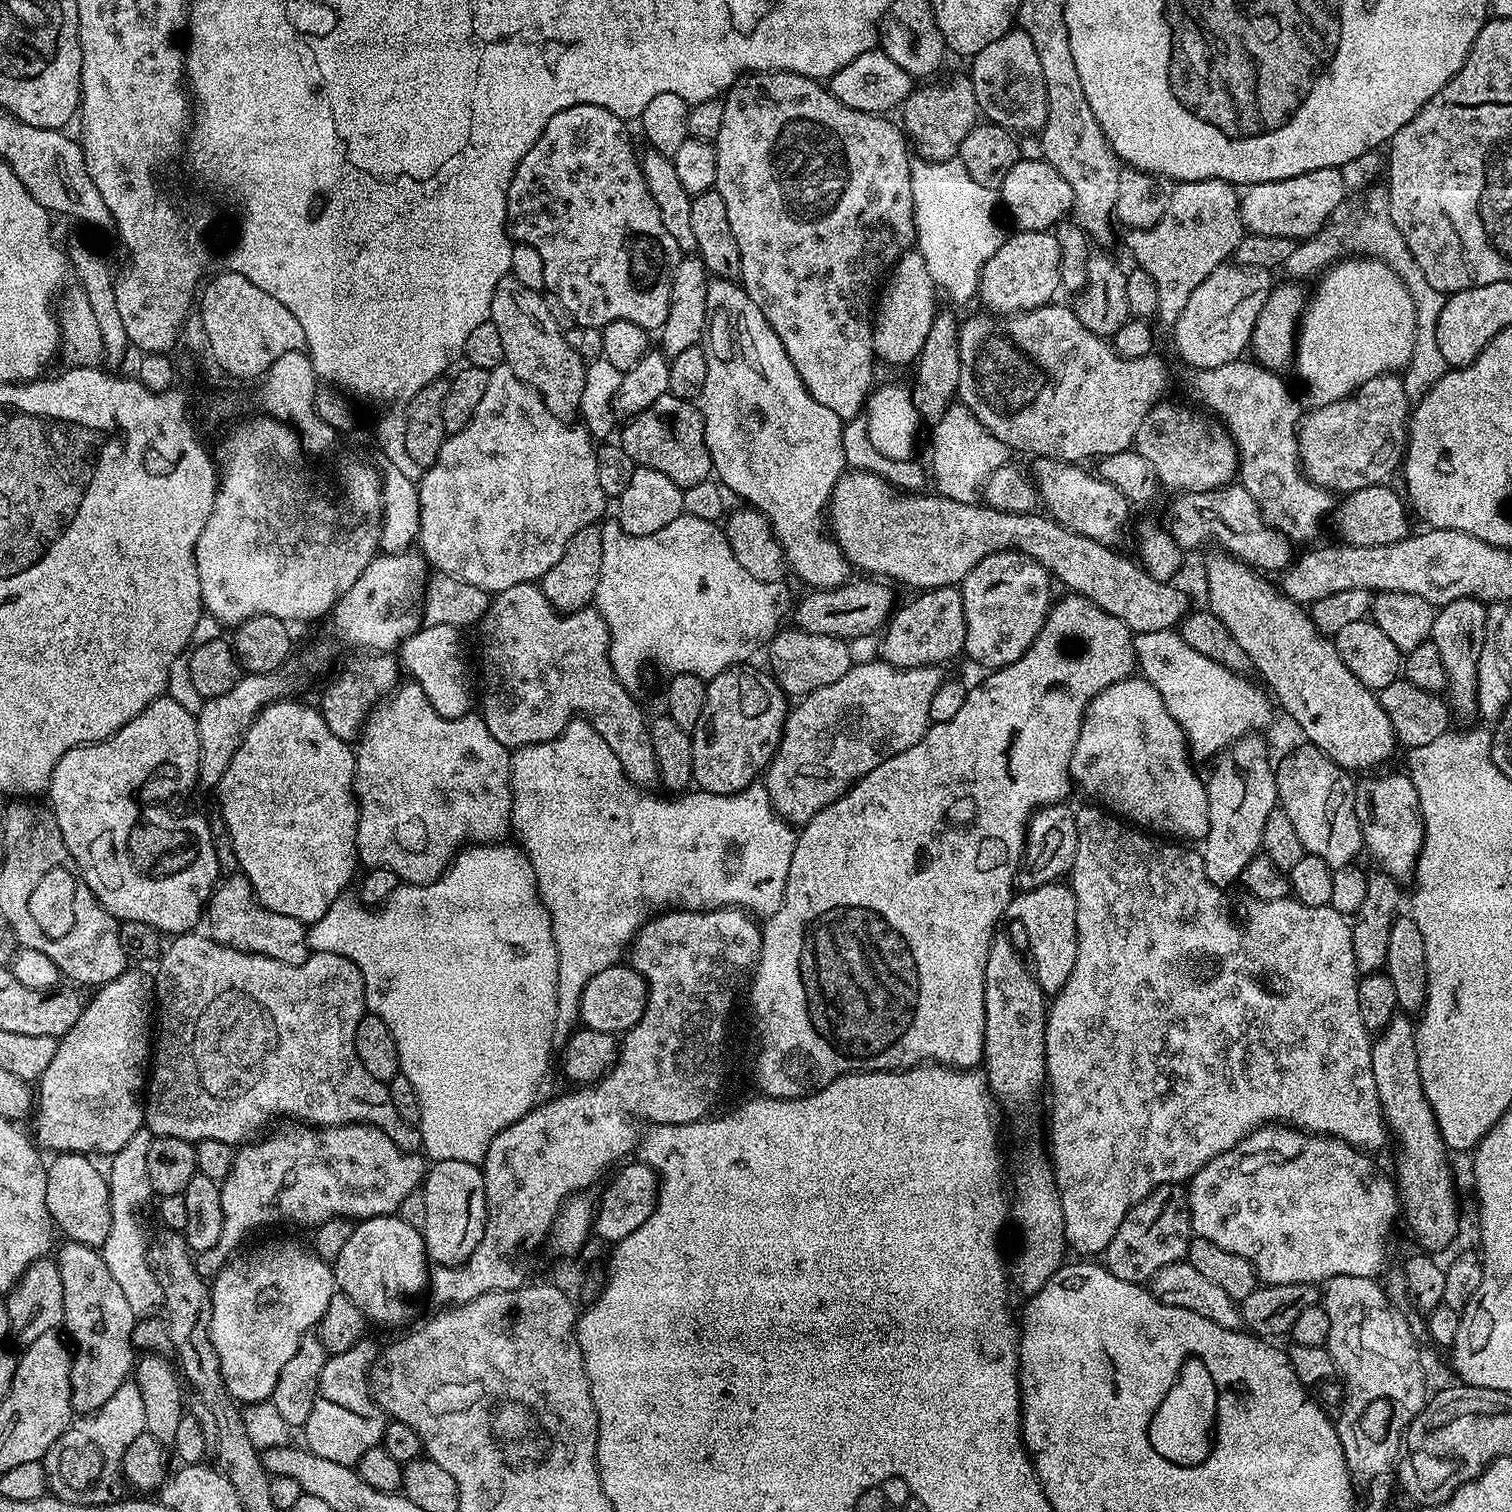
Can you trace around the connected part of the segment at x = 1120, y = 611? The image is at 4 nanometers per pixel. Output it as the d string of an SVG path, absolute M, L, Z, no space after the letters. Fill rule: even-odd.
M848 470L838 478L826 512L830 517L831 535L853 569L861 568L864 571L861 573L909 584L916 588L912 590L951 588L959 585L966 574L974 570L978 562L982 562L982 558L995 552L1011 550L1037 560L1057 581L1060 579L1068 587L1065 589L1069 593L1088 597L1099 608L1106 610L1106 614L1118 618L1118 622L1122 622L1134 634L1175 629L1190 611L1187 594L1182 589L1175 588L1175 583L1154 579L1135 559L1132 561L1119 556L1115 547L1099 544L1082 534L1072 532L1047 515L1036 512L1010 514L999 512L980 502L967 504L954 502L939 494L922 495L905 494L893 487L883 475L875 476L872 472Z

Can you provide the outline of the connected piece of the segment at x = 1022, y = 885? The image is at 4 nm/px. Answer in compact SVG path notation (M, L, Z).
M1061 802L1058 804L1047 804L1045 808L1038 808L1032 813L1031 820L1026 825L1026 835L1024 837L1024 854L1020 857L1020 868L1016 871L1015 887L1021 892L1026 890L1038 890L1038 886L1046 886L1047 884L1055 884L1061 878L1067 877L1072 870L1072 863L1074 862L1074 854L1078 850L1078 830L1076 829L1076 813L1067 803Z

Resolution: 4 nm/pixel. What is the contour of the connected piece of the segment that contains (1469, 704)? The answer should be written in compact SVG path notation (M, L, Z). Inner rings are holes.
M1462 598L1443 605L1437 611L1430 639L1438 646L1438 655L1442 666L1446 666L1446 703L1451 715L1460 720L1468 720L1477 715L1476 691L1478 690L1478 658L1482 654L1484 641L1484 623L1488 608L1479 600Z

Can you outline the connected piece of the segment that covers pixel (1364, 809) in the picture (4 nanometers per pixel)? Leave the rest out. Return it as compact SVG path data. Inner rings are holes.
M1388 772L1385 776L1380 774L1368 774L1357 783L1356 786L1356 813L1358 814L1358 826L1362 830L1364 848L1374 859L1379 867L1388 876L1393 876L1397 882L1411 877L1416 871L1416 860L1424 845L1424 819L1420 813L1420 799L1418 790L1414 786L1411 776L1396 772Z

